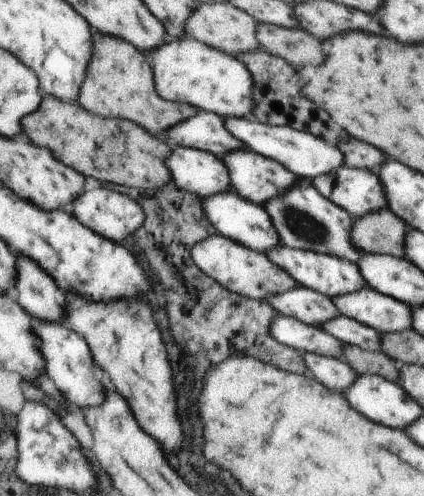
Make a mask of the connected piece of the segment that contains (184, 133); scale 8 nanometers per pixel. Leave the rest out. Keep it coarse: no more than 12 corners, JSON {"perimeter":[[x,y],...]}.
{"perimeter":[[203,109],[169,128],[173,149],[195,147],[219,158],[249,149],[225,117]]}

